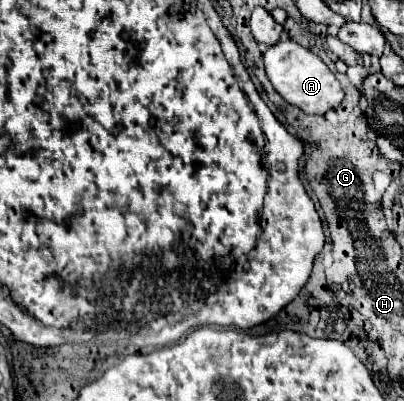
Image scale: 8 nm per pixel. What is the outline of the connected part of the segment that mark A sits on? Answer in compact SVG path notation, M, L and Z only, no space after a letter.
M283 38L275 46L271 46L263 54L265 72L273 84L273 88L293 106L299 106L305 114L317 114L325 116L325 112L335 110L343 102L343 88L333 76L333 72L323 64L319 56L315 56L311 50L299 46L297 42Z

